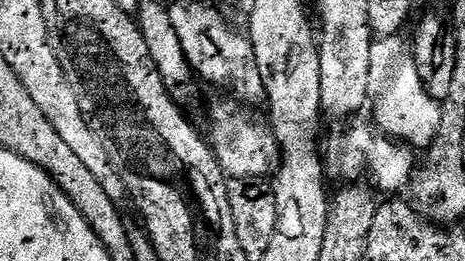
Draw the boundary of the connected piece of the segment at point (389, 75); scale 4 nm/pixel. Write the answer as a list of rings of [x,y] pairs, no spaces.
[[[388,36],[374,41],[370,67],[376,71],[372,98],[378,109],[375,110],[373,119],[391,140],[414,150],[418,150],[418,147],[425,150],[438,137],[442,105],[424,90],[420,74],[416,74],[413,53],[407,41],[405,44],[402,39],[400,36]]]

